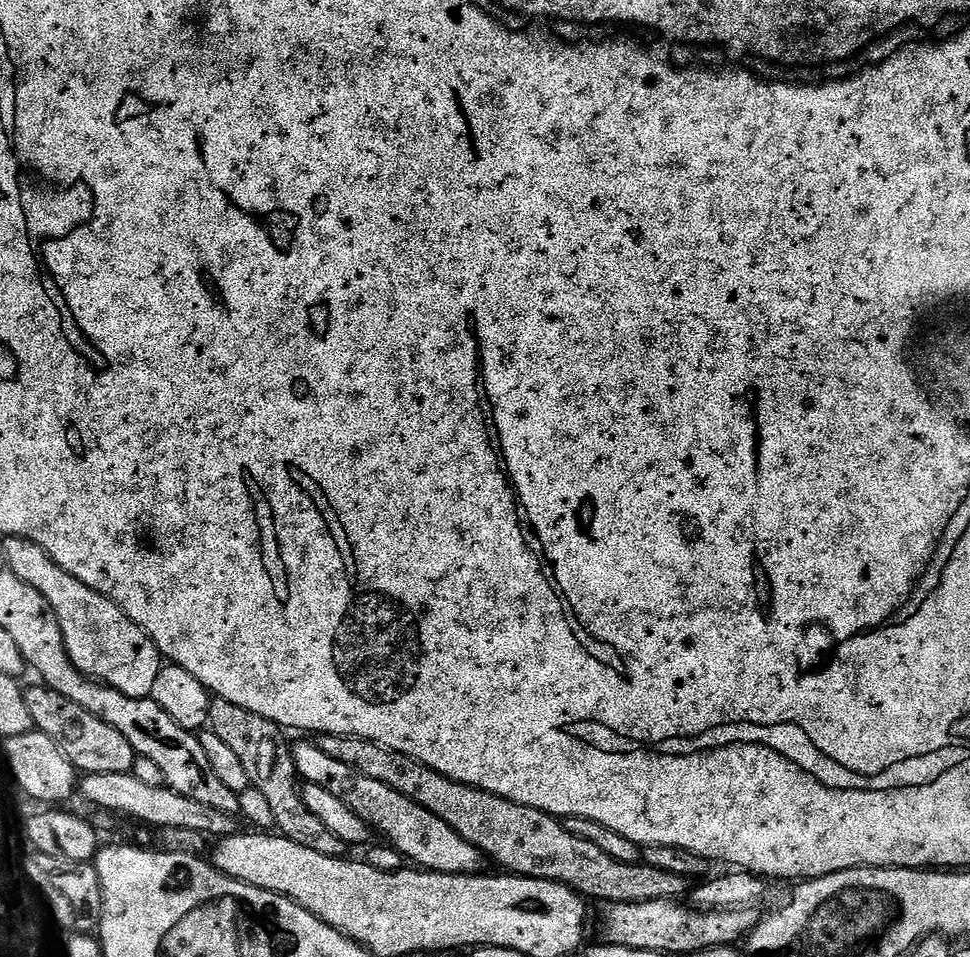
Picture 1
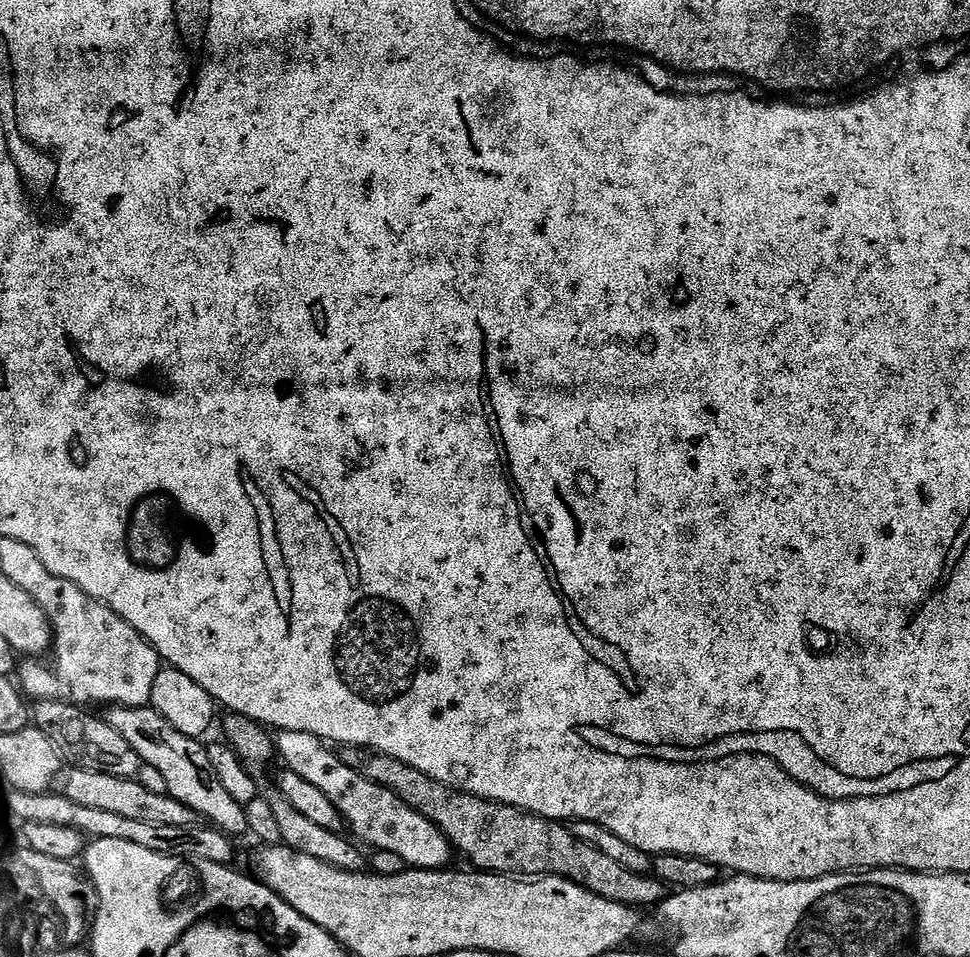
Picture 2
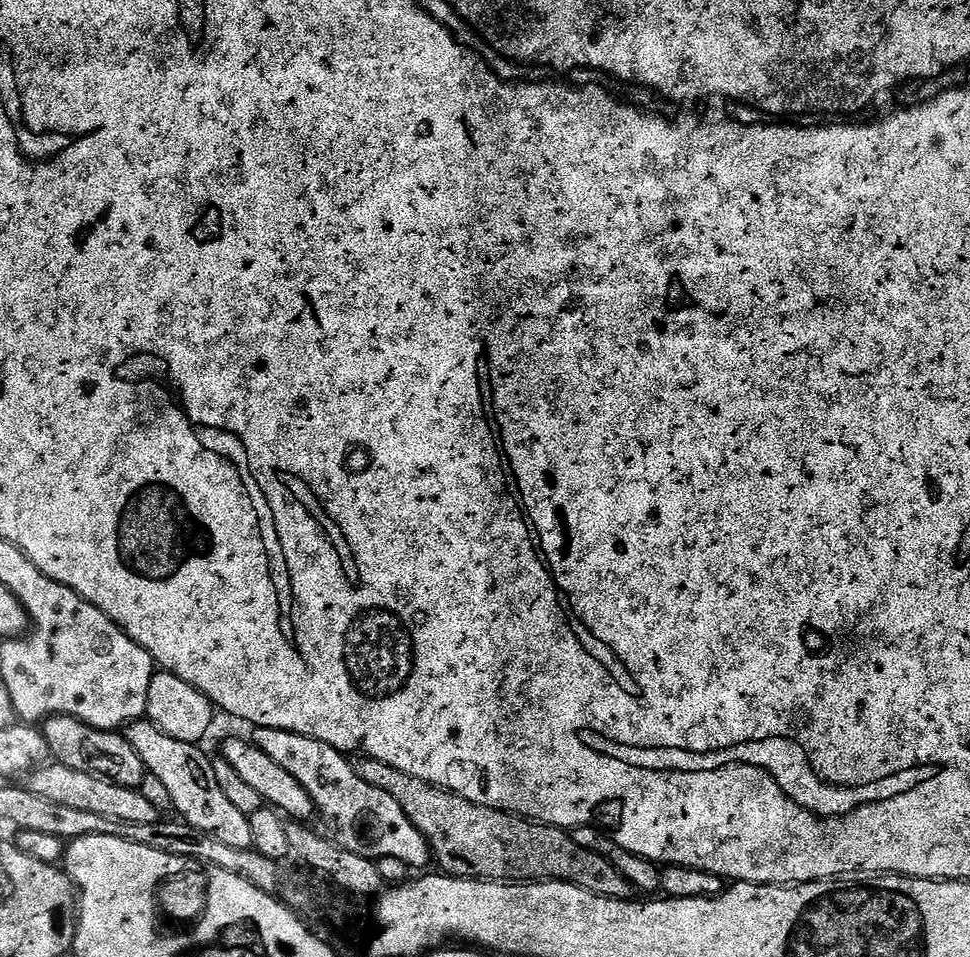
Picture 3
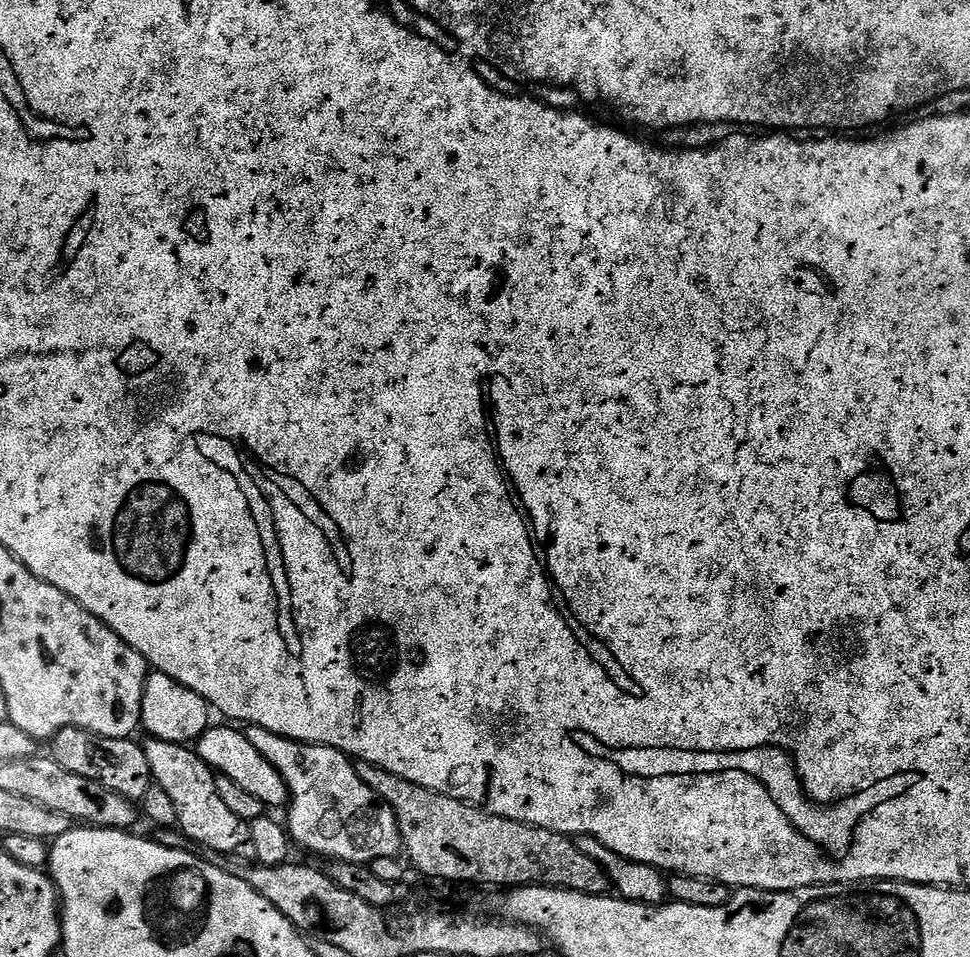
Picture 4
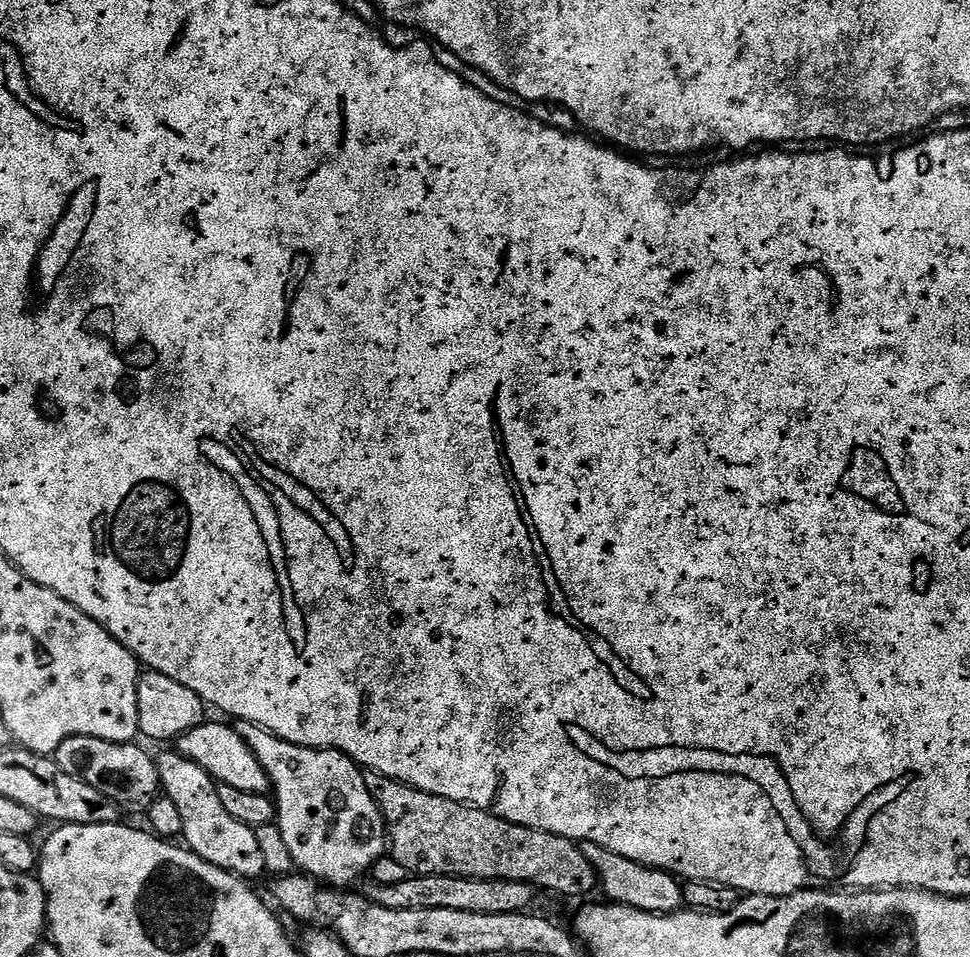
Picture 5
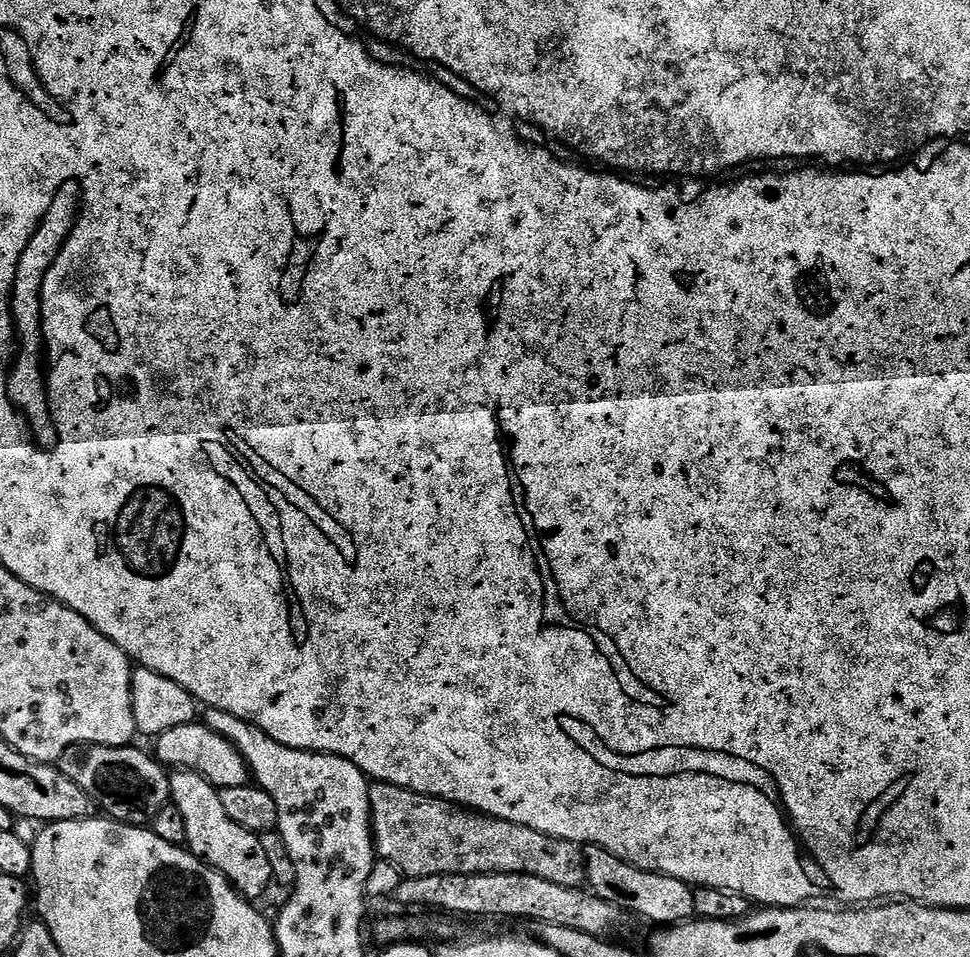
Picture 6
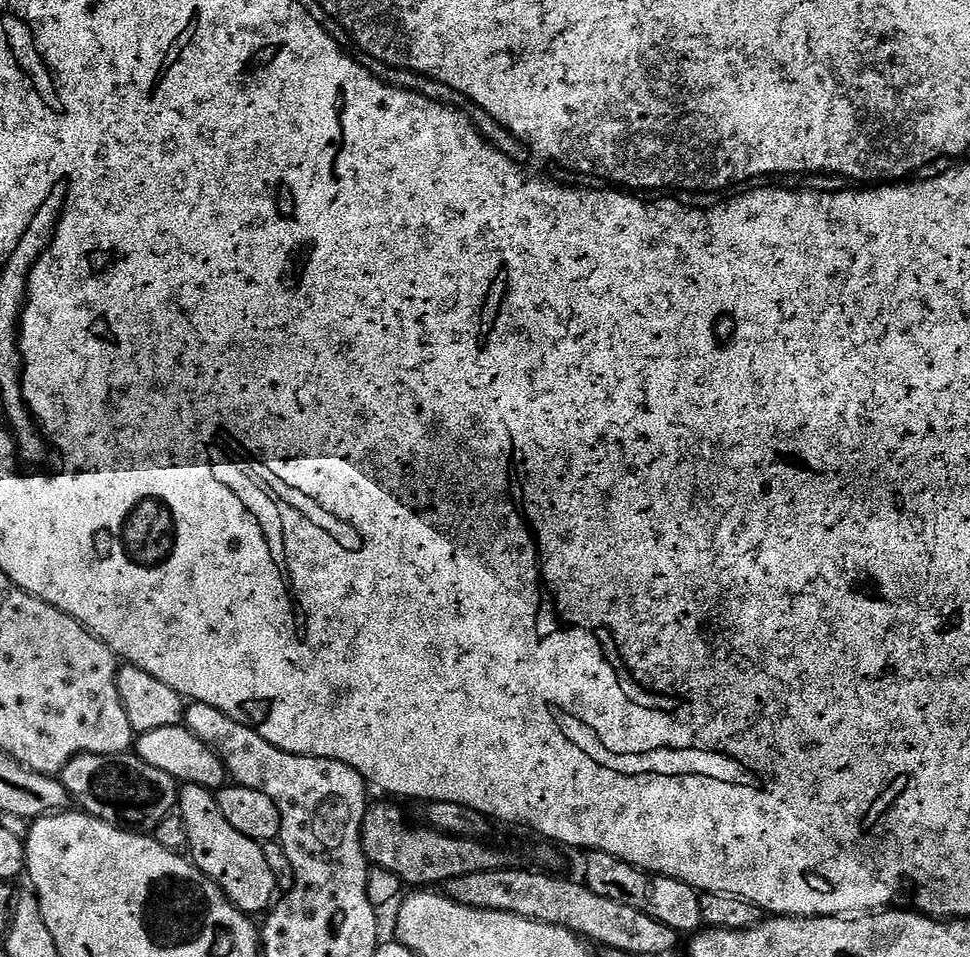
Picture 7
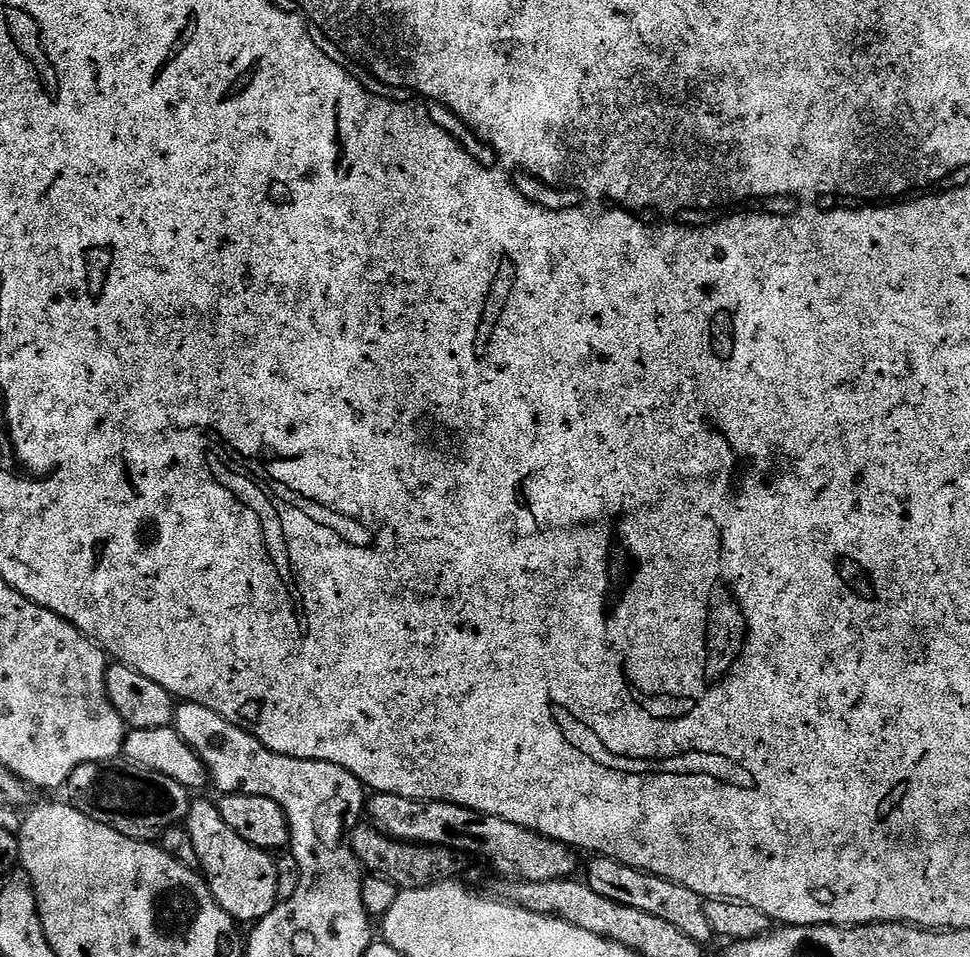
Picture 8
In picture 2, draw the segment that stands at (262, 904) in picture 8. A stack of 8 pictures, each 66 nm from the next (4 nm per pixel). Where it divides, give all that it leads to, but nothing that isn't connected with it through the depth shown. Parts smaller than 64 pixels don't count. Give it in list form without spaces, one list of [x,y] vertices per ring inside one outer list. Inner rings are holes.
[[[112,706],[107,709],[108,724],[134,746],[141,762],[154,766],[162,778],[166,778],[168,795],[178,802],[185,804],[190,810],[196,812],[197,817],[204,816],[209,825],[220,829],[221,832],[239,838],[247,833],[246,814],[244,805],[234,802],[230,793],[218,782],[218,774],[214,774],[214,766],[210,766],[208,749],[200,740],[191,740],[189,736],[178,734],[174,726],[150,706],[146,708],[121,708]]]

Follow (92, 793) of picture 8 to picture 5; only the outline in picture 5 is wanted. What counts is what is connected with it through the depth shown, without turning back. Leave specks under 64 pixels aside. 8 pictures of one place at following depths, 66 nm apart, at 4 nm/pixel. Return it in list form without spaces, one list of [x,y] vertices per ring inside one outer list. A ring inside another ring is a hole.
[[[71,736],[58,746],[54,754],[55,762],[74,778],[82,778],[98,794],[106,794],[125,813],[147,813],[156,797],[161,795],[160,775],[156,769],[153,753],[139,748],[139,743],[123,744],[122,742],[106,742],[106,738],[90,738],[89,736]]]

